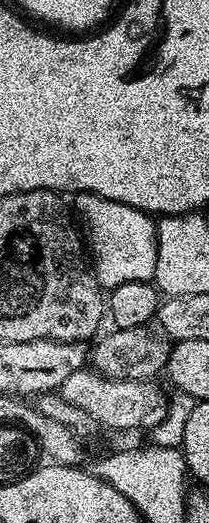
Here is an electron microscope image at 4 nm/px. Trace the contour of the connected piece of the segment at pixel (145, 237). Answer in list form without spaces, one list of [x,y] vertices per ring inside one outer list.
[[[84,194],[73,195],[73,209],[78,209],[77,217],[82,217],[84,242],[88,247],[88,258],[92,263],[94,278],[103,291],[115,290],[120,284],[129,282],[149,282],[156,272],[156,232],[155,219],[143,210],[120,204],[111,198]]]

